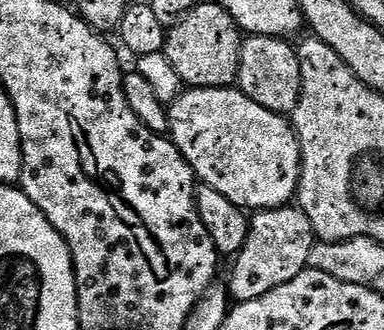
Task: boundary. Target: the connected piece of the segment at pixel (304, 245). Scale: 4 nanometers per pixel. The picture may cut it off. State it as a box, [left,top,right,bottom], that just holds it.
[225,205,317,303]

